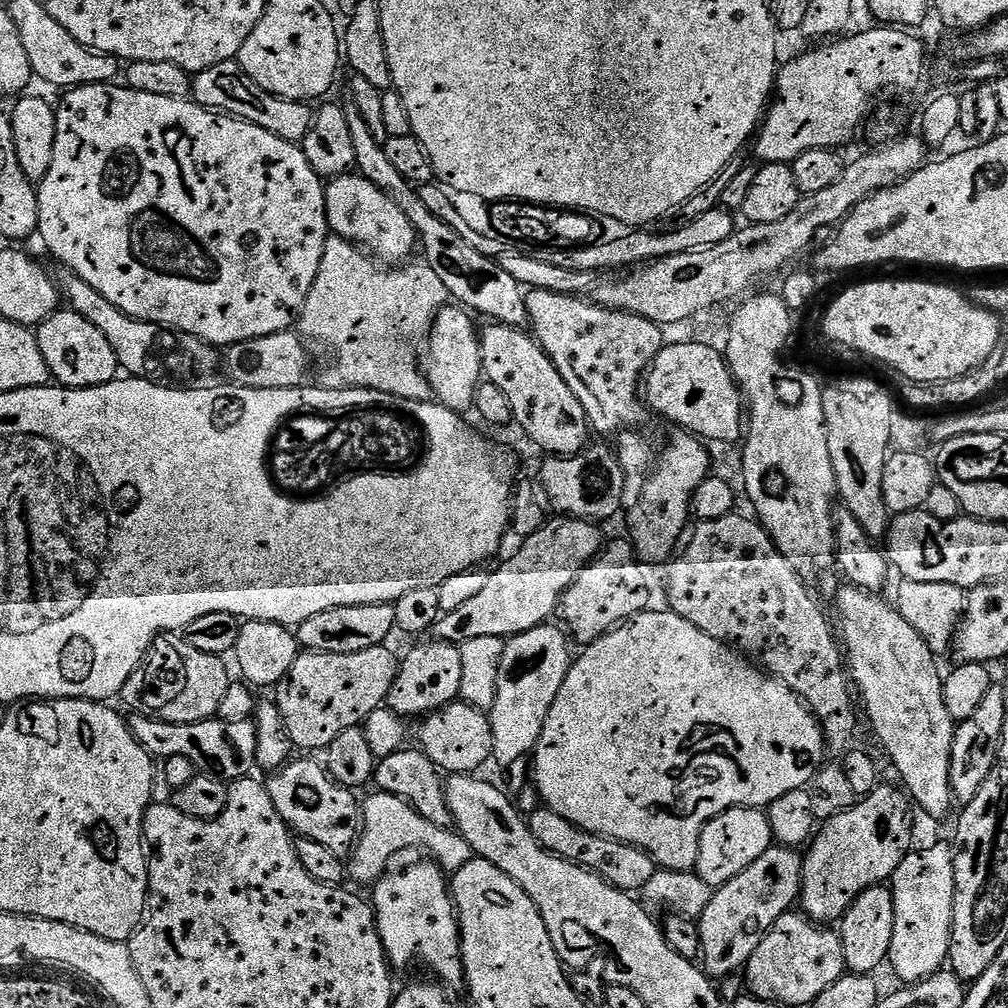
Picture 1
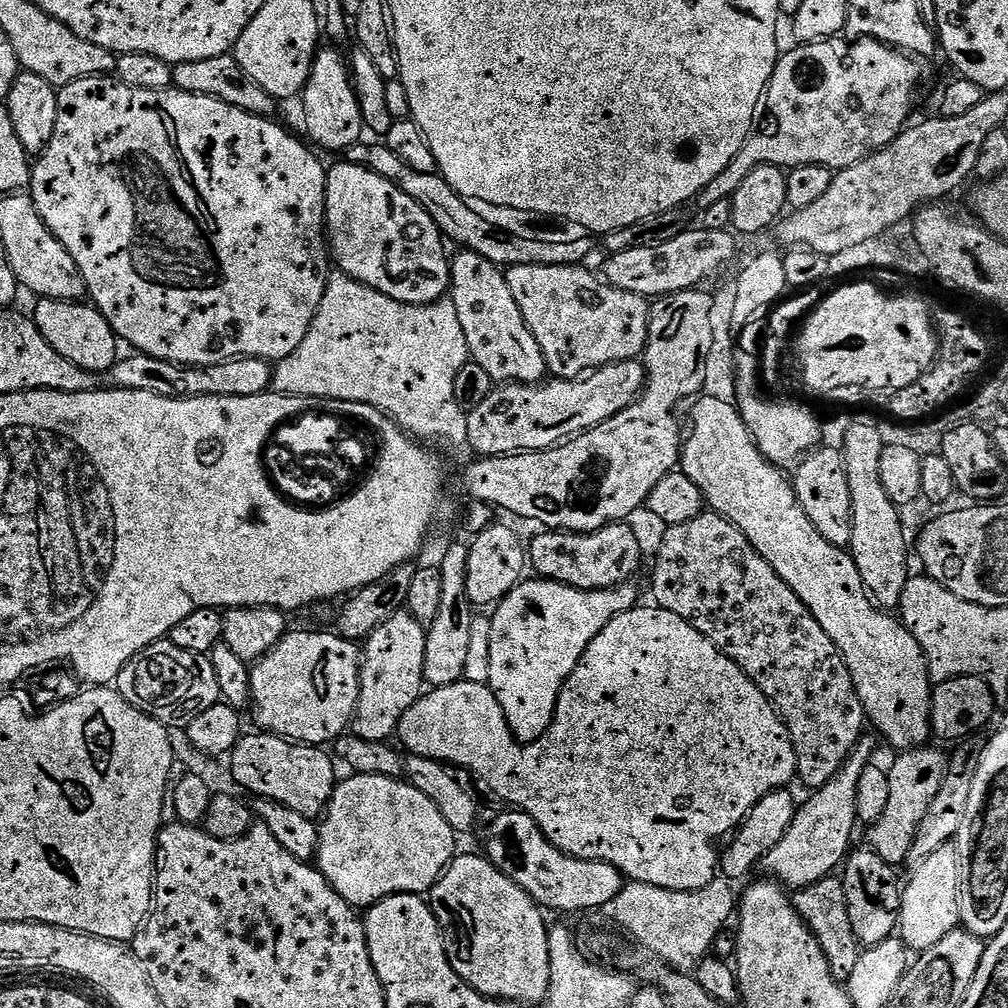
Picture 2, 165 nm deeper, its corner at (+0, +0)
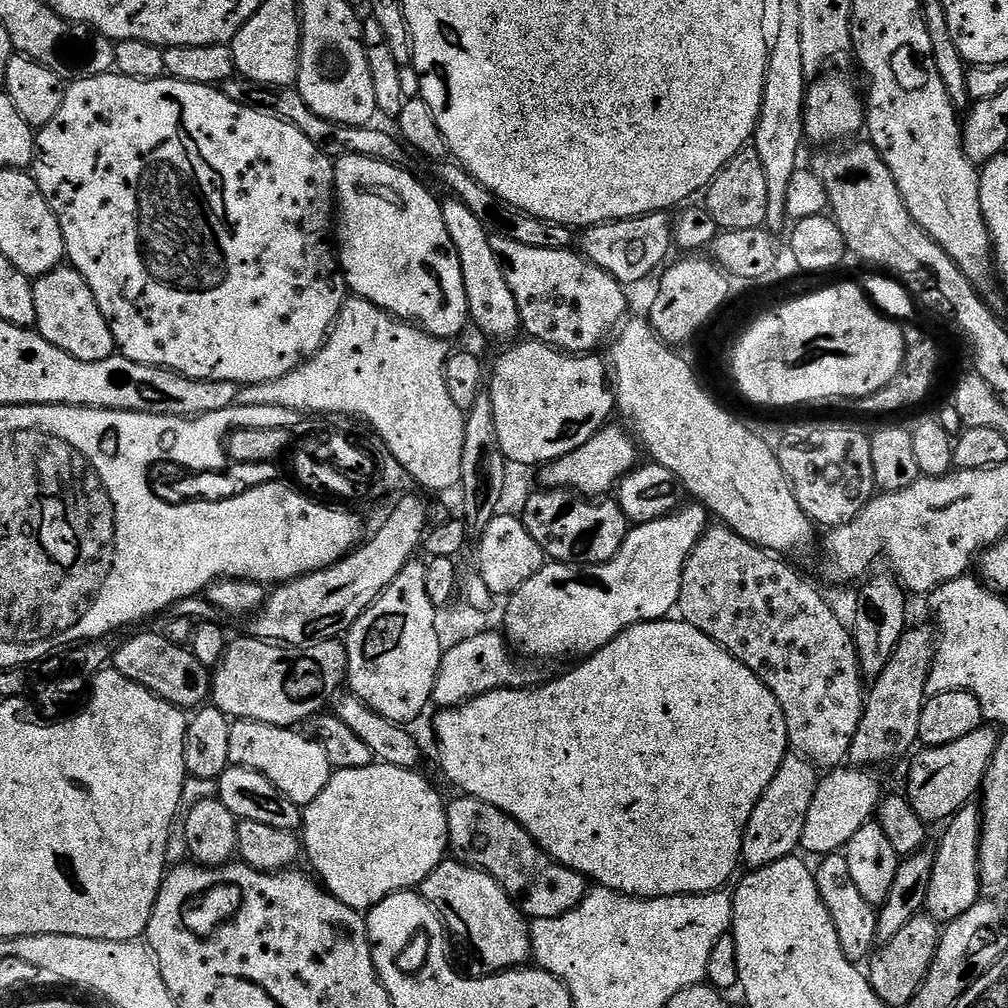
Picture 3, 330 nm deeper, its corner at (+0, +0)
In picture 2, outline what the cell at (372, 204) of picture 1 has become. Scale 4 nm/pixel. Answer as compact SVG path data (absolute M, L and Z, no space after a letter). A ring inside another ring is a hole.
M341 162L329 167L327 173L324 219L335 267L351 280L362 282L403 304L433 304L435 300L445 299L450 288L450 256L444 253L445 237L441 236L430 214L426 214L414 198L402 194L398 186L357 164Z

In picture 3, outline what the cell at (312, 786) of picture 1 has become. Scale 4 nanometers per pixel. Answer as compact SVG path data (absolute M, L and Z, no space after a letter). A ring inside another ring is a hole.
M236 720L230 730L229 765L234 768L249 768L274 782L290 802L307 806L314 802L327 783L330 782L334 769L326 750L318 742L304 735L296 728L279 728L253 720Z

